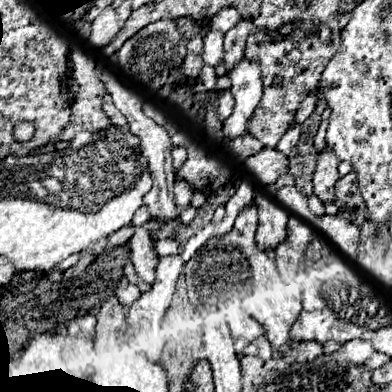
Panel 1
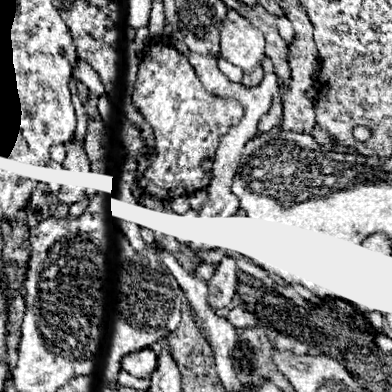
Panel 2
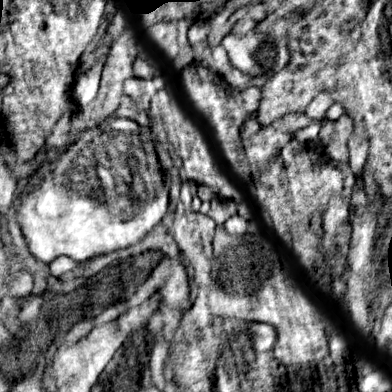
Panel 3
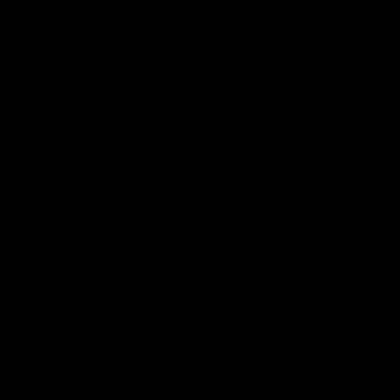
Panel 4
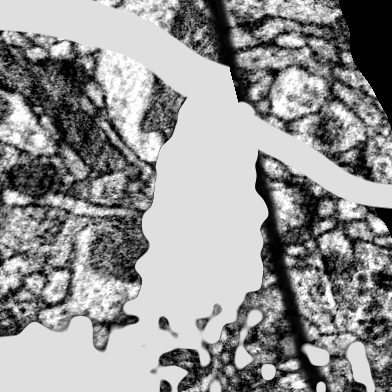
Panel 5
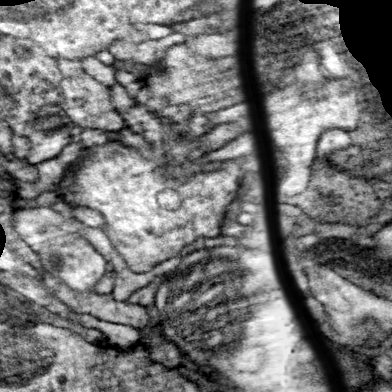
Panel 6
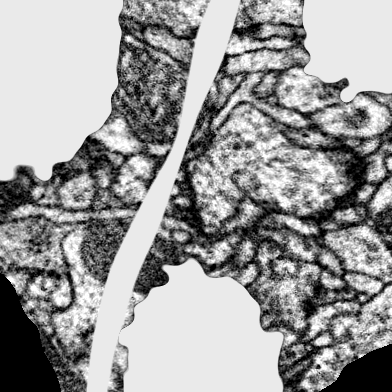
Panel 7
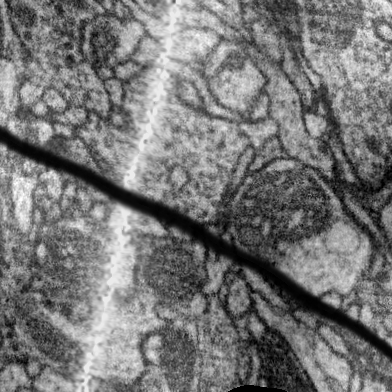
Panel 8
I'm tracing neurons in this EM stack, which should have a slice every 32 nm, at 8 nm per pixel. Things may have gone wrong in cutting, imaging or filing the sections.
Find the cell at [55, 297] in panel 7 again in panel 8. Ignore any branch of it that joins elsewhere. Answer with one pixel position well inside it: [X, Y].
[151, 346]

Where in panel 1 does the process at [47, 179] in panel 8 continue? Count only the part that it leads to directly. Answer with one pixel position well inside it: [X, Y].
[326, 177]

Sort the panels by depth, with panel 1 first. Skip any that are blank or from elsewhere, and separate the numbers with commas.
1, 2, 5, 7, 6, 3, 8

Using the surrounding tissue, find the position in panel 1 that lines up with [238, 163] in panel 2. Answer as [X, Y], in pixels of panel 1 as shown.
[148, 156]

